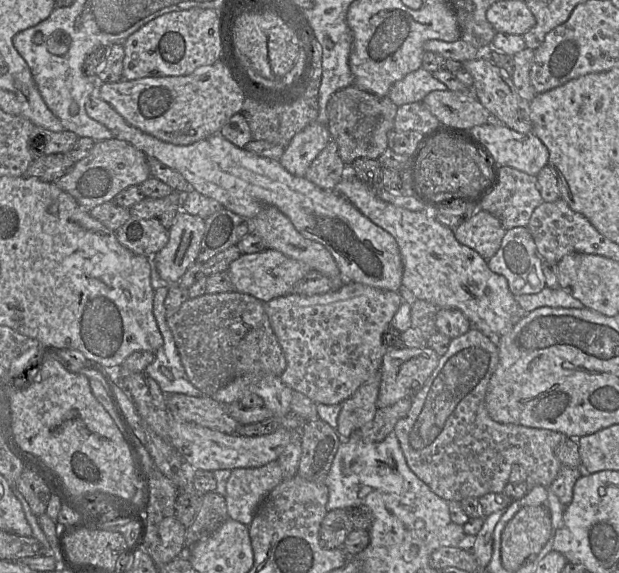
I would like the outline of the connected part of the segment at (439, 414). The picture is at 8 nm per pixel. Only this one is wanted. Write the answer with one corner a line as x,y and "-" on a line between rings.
472,327
464,335
452,339
447,352
439,357
438,364
424,387
413,397
407,415
394,427
410,470
436,495
448,502
461,502
468,497
480,498
489,493
503,492
514,464
525,468
527,484
545,487
551,485
562,467
555,455
555,449
566,437
565,435
549,429
501,424
490,417
485,397
490,378
498,363
497,341
480,330

